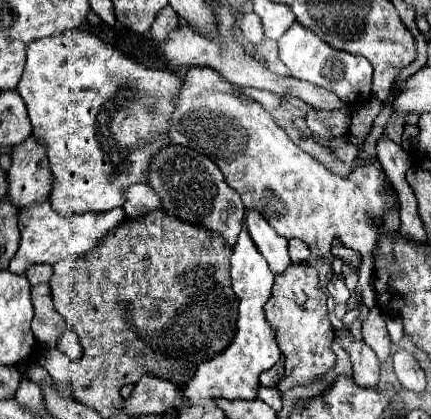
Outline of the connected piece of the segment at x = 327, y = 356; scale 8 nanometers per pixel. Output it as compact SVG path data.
M291 265L283 275L275 277L273 295L265 307L265 315L269 323L275 325L279 347L285 355L285 375L275 385L281 395L295 385L309 383L311 379L321 377L335 363L335 355L329 349L329 345L335 339L335 333L327 319L327 297L317 283L319 277L313 267Z

